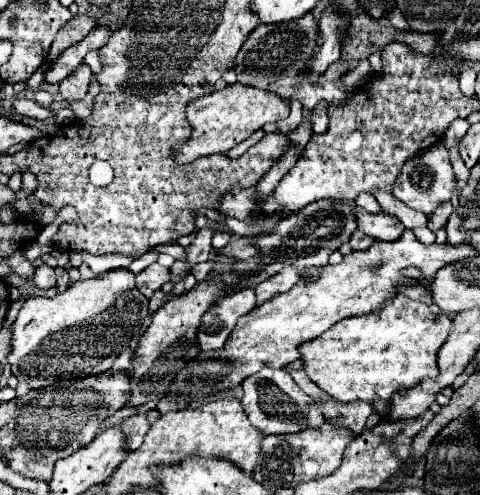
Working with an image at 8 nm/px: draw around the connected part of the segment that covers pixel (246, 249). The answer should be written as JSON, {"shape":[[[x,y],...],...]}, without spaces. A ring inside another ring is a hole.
{"shape":[[[239,238],[237,240],[229,242],[224,248],[217,251],[223,255],[230,255],[230,257],[236,257],[239,260],[247,260],[260,253],[260,250],[253,245],[246,238]]]}

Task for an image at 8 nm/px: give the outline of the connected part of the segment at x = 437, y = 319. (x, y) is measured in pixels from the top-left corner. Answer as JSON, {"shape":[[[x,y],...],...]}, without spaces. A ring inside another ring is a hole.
{"shape":[[[396,295],[396,299],[388,303],[388,307],[382,307],[372,315],[342,319],[322,335],[302,343],[300,351],[302,351],[302,361],[306,365],[304,371],[322,391],[336,397],[342,403],[350,403],[356,399],[364,399],[370,403],[376,399],[390,401],[390,397],[396,391],[412,389],[422,379],[438,377],[438,351],[449,336],[452,327],[448,316],[442,314],[445,313],[435,315],[430,313],[430,307],[426,303],[412,301],[404,295]]]}

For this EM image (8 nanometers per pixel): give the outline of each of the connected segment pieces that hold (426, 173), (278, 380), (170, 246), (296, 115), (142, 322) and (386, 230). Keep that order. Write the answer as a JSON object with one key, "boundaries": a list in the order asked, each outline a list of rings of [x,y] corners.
{"boundaries":[[[[434,143],[422,155],[414,155],[412,159],[408,159],[408,163],[404,163],[404,167],[400,171],[400,179],[396,179],[396,187],[392,191],[392,195],[396,199],[404,201],[408,207],[412,207],[420,213],[426,213],[426,215],[430,215],[442,203],[450,201],[454,193],[456,193],[456,177],[452,173],[448,153],[442,143]]],[[[264,367],[258,373],[244,379],[242,389],[244,389],[244,397],[242,397],[244,411],[248,411],[248,417],[250,417],[252,425],[260,427],[266,435],[302,431],[304,427],[320,427],[320,423],[324,421],[324,417],[318,409],[310,409],[312,401],[292,381],[292,377],[286,369],[268,369],[268,367]]],[[[164,243],[154,249],[160,254],[169,254],[176,260],[184,260],[186,258],[186,249],[177,243]]],[[[290,100],[290,114],[286,119],[279,120],[275,123],[268,123],[262,127],[266,129],[266,133],[282,133],[288,134],[288,131],[293,131],[300,125],[302,119],[302,103],[296,100]]],[[[112,269],[98,279],[76,281],[64,293],[54,297],[30,297],[22,305],[12,329],[12,353],[8,357],[12,373],[26,381],[32,389],[48,387],[60,379],[98,375],[112,367],[114,359],[130,347],[136,335],[142,335],[148,325],[148,299],[136,289],[130,269]]],[[[356,207],[356,223],[358,223],[360,231],[364,231],[372,239],[380,239],[380,241],[398,239],[404,231],[404,225],[398,217],[388,215],[388,213],[368,213],[364,209],[360,211],[358,207]]]]}

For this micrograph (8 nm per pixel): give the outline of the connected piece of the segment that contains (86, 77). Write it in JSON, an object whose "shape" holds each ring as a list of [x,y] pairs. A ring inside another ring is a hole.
{"shape":[[[82,65],[80,69],[76,69],[70,77],[66,77],[60,83],[60,93],[66,101],[80,101],[86,97],[88,93],[88,85],[92,81],[92,71],[88,65]]]}

